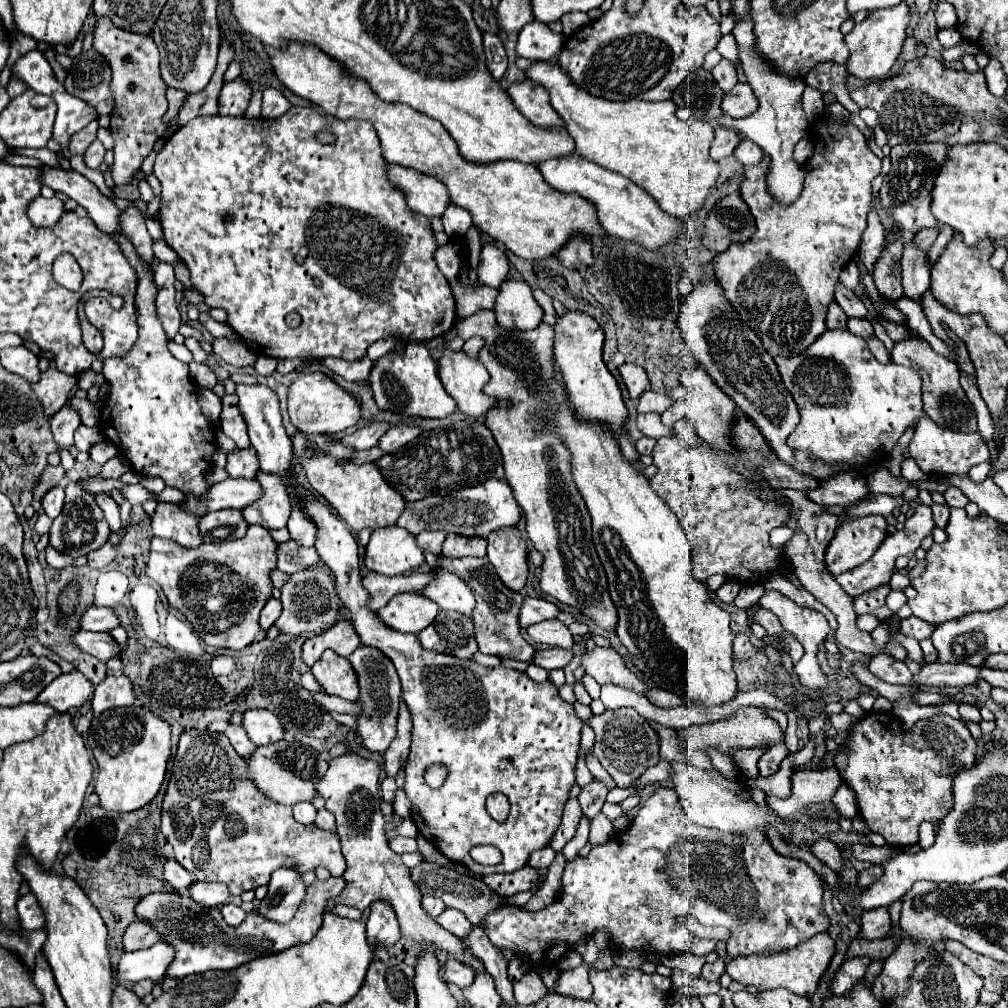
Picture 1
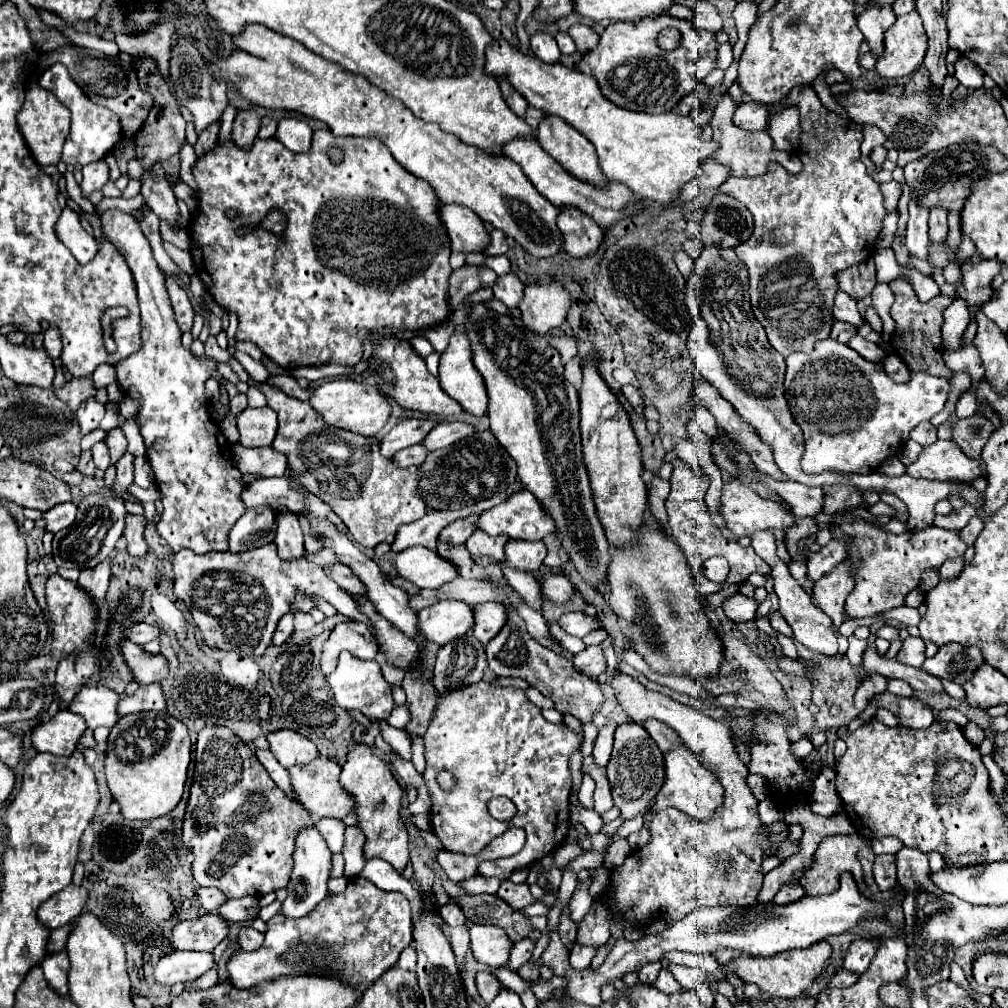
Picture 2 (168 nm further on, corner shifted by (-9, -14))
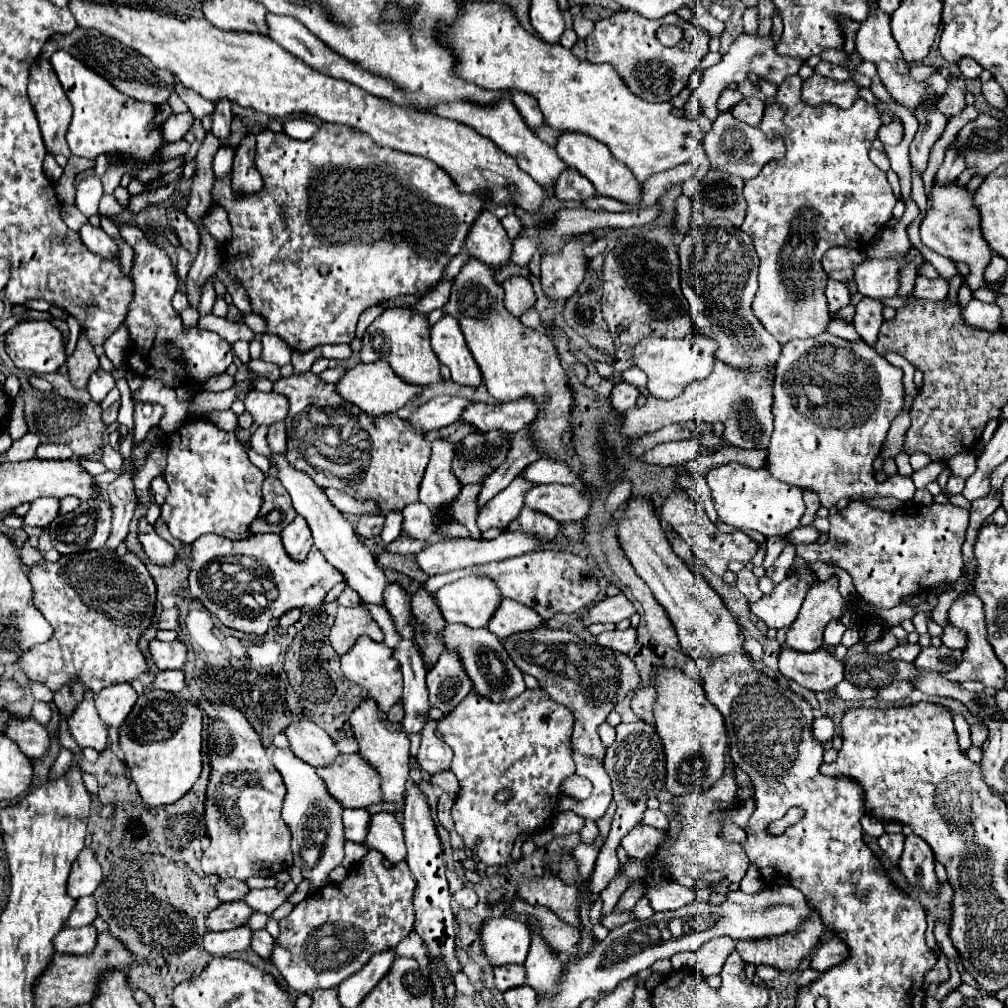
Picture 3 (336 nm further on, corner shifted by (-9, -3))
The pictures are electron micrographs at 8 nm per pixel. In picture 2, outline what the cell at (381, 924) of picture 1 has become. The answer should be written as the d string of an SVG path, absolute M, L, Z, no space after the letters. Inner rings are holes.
M352 878L348 882L346 892L342 894L328 894L316 910L308 918L300 918L300 922L292 922L282 914L276 914L266 922L266 940L254 952L236 950L228 964L228 984L234 988L252 988L264 980L276 980L286 974L336 974L342 972L356 986L370 986L378 980L388 968L392 968L400 956L400 952L410 944L412 930L410 930L410 906L408 898L400 892L384 892L376 888L370 880Z

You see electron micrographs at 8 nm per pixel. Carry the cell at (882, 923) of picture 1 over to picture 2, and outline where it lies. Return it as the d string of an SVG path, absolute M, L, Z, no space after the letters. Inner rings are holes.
M864 938L854 940L848 948L846 958L844 958L844 968L862 974L864 970L868 970L868 966L870 966L878 948L880 948L878 938L874 938L874 940L864 940Z

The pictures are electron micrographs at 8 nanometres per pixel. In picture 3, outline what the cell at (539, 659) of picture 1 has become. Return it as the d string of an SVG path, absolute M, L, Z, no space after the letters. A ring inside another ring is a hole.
M628 627L624 631L606 631L606 633L600 633L598 635L598 643L602 647L610 647L610 649L616 649L616 651L622 651L622 653L628 653L634 645L636 645L636 627Z

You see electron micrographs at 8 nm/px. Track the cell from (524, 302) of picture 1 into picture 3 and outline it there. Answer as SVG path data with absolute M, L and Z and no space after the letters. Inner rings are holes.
M570 239L558 253L542 255L542 289L552 301L566 301L586 275L588 257L584 255L586 239Z

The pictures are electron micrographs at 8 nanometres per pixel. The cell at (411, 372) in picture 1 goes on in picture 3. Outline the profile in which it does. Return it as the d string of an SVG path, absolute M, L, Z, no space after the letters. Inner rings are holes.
M386 309L374 323L366 329L362 337L360 361L374 363L376 359L384 359L392 365L396 375L414 385L434 385L440 377L440 361L430 347L430 321L428 315L418 313L414 309Z

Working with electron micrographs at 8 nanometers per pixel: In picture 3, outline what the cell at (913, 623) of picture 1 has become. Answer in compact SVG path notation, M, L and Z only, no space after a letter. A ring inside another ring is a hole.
M904 643L904 645L898 645L890 651L890 657L896 659L896 661L914 661L916 655L920 653L920 645L912 645L912 643Z

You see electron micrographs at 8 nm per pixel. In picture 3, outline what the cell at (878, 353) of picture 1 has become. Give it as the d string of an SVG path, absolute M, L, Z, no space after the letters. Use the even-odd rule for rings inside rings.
M830 319L826 331L832 333L832 335L836 335L836 337L848 339L848 341L856 341L856 339L860 339L860 335L858 335L856 329L852 327L852 323L846 323L846 321L842 321L842 319Z

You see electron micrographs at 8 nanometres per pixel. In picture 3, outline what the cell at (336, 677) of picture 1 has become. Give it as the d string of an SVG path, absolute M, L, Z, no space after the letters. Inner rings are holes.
M362 635L356 641L356 645L346 655L342 655L342 671L346 679L366 689L368 697L376 699L380 711L384 713L388 713L390 707L402 697L402 671L400 671L400 663L394 659L394 649L390 649L384 643L372 641L368 635Z

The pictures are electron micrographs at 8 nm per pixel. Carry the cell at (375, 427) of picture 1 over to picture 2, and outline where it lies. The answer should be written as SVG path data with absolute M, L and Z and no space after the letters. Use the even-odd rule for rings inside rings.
M402 420L380 440L380 454L384 458L390 458L398 450L418 444L432 426L434 422L430 420Z

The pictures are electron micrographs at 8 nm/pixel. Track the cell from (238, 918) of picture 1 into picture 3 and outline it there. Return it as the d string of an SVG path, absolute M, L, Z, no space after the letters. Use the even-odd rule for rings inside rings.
M258 929L256 935L252 937L252 949L254 953L258 953L262 959L270 959L272 957L272 949L274 949L274 939L266 929Z

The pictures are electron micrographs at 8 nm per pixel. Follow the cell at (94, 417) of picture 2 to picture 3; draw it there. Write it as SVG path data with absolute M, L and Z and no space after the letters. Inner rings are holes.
M98 369L90 375L90 381L88 381L88 391L92 395L92 399L96 399L98 403L108 395L108 391L114 389L114 377L112 373L104 371L104 369Z

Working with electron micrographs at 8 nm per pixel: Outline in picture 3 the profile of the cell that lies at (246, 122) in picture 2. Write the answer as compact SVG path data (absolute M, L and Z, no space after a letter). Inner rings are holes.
M246 135L234 155L232 191L236 191L236 195L256 193L263 187L263 179L254 165L254 155L256 155L256 137Z

